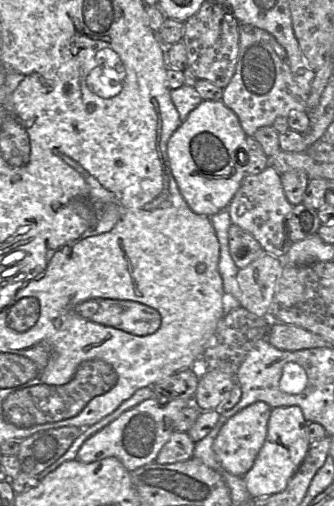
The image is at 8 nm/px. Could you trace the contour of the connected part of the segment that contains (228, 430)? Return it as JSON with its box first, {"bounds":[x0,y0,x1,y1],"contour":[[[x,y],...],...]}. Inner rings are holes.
{"bounds":[213,402,272,477],"contour":[[[255,402],[233,415],[220,429],[213,450],[222,467],[229,473],[243,477],[253,466],[262,448],[272,408],[265,402]]]}

